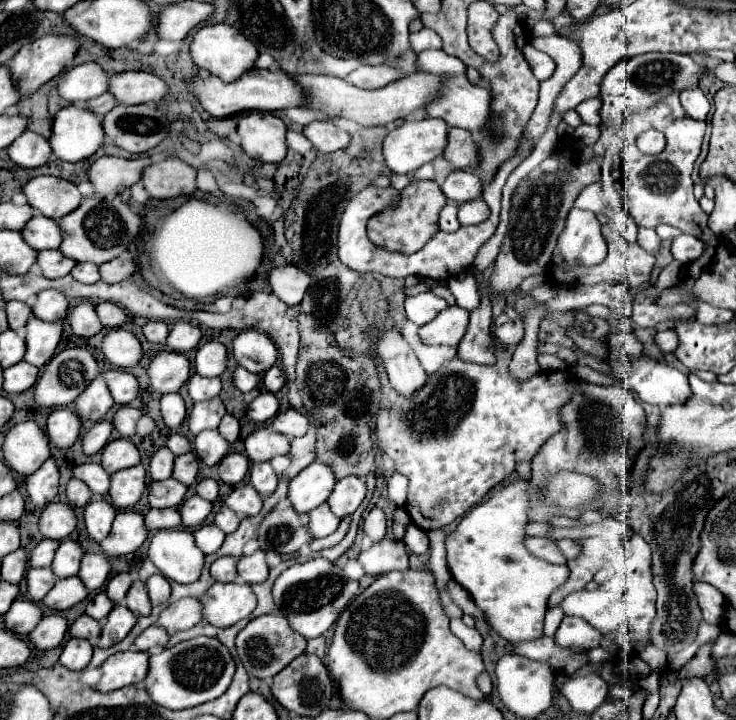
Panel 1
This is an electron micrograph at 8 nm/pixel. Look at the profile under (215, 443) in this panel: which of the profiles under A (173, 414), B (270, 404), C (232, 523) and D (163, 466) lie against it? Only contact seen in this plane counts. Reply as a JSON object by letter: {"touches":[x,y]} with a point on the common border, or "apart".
{"A":"apart","B":"apart","C":"apart","D":"apart"}

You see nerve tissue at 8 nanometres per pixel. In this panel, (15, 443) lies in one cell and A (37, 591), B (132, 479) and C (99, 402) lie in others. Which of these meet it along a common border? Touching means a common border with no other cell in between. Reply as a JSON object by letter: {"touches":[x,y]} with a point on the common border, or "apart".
{"A":"apart","B":"apart","C":"apart"}

